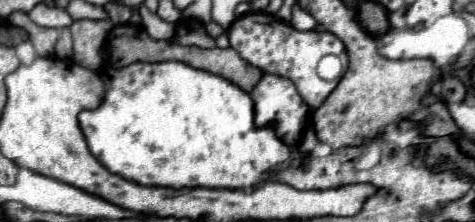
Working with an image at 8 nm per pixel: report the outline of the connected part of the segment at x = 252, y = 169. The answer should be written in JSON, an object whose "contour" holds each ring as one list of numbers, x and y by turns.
{"contour":[[180,61,132,63,122,69,104,69,104,101,96,109,78,115,80,129,90,153,110,171,124,179,152,187,224,187,252,189,272,175,272,169,290,157,290,149,278,141,272,127,254,129,254,103,238,85,208,71]]}

